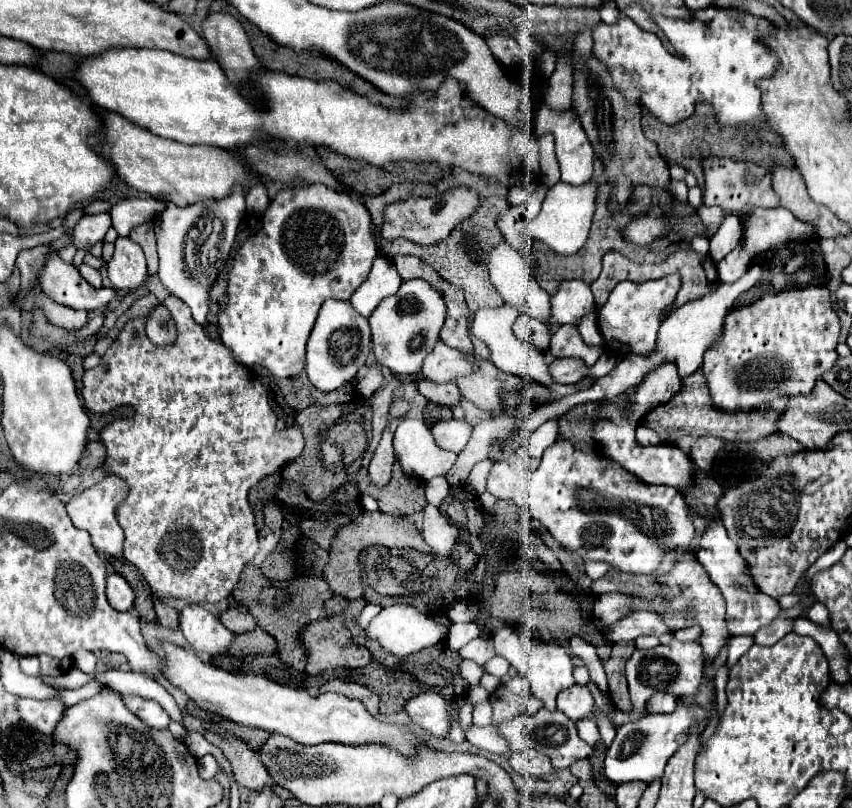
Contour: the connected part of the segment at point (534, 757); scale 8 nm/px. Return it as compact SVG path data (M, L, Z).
M525 750L525 752L515 752L509 756L509 762L511 766L523 774L523 776L531 776L531 778L549 778L555 768L551 766L551 760L537 752L537 750Z

